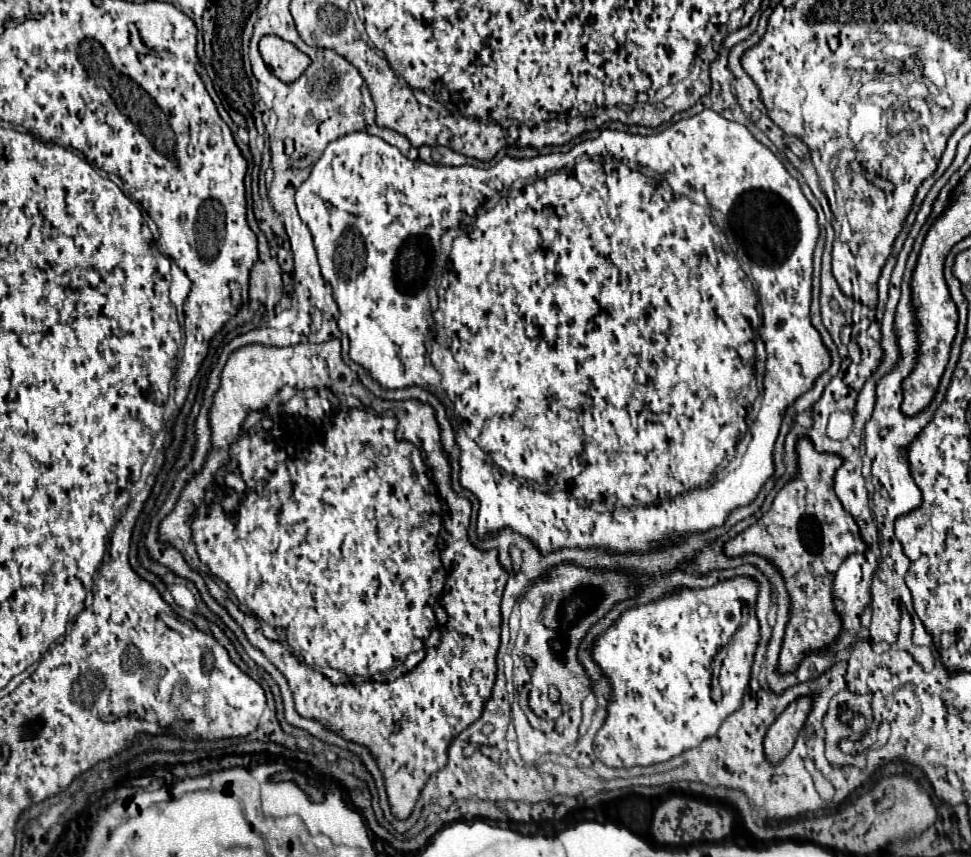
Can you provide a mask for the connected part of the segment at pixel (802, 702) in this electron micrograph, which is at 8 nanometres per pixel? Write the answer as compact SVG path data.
M801 697L795 703L791 703L779 717L777 721L769 727L769 733L765 735L765 757L771 765L777 765L781 759L789 755L793 749L793 743L803 729L803 723L807 719L811 707L811 699Z

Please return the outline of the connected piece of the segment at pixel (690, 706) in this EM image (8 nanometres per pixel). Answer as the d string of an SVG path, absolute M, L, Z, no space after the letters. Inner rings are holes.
M733 579L733 581L725 581L725 583L719 583L715 587L709 587L709 589L701 589L701 591L691 591L691 589L685 589L685 591L679 591L677 595L671 595L671 599L663 599L663 601L655 601L651 605L643 605L643 607L635 607L635 609L629 609L621 615L621 619L609 629L609 633L605 633L603 637L597 639L597 645L593 649L593 659L601 665L603 673L611 679L613 683L613 699L611 699L611 705L609 705L609 715L605 719L605 725L599 729L599 733L595 735L595 755L607 765L607 767L623 767L623 769L629 769L629 767L647 767L647 765L657 765L657 763L663 763L663 761L669 761L677 755L681 755L683 751L687 749L693 749L697 747L703 739L711 737L719 725L723 723L723 719L737 711L741 707L741 699L743 699L743 693L745 689L749 687L749 675L751 675L751 663L753 663L753 655L755 655L755 647L757 647L757 639L759 639L759 623L757 623L757 617L755 617L755 609L753 609L753 603L755 603L755 597L757 597L757 583L751 581L751 579ZM717 653L723 653L723 663L721 663L721 691L723 691L723 697L721 701L713 701L709 691L711 691L711 669L713 669L713 657Z

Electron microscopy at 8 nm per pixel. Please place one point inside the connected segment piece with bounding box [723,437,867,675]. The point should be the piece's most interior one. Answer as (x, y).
(806, 534)

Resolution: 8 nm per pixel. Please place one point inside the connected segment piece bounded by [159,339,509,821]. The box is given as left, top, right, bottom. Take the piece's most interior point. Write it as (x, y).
(342, 559)

